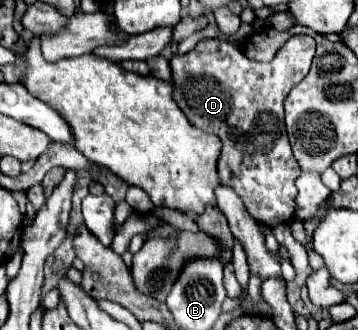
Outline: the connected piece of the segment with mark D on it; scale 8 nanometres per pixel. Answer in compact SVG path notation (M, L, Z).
M294 35L290 37L276 53L276 57L268 63L248 59L234 45L208 39L200 41L190 53L176 55L170 59L172 67L172 85L174 85L174 101L180 105L184 115L202 131L214 133L222 141L222 153L218 159L218 175L224 185L230 185L238 197L242 199L246 211L262 225L278 227L282 223L290 223L296 217L296 177L302 171L298 161L292 155L292 147L288 143L286 125L284 125L284 95L290 93L294 85L298 85L306 73L310 71L312 59L316 53L316 41L310 35Z

